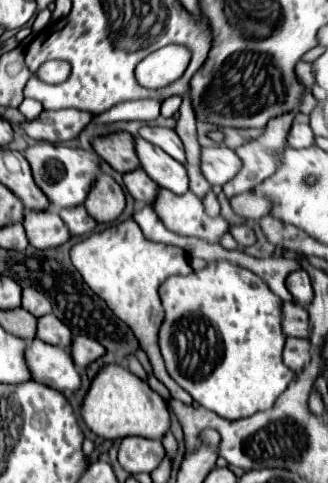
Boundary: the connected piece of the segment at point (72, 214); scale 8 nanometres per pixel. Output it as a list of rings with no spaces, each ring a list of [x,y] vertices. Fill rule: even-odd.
[[[76,206],[76,210],[60,210],[60,218],[64,220],[70,234],[74,234],[74,236],[88,234],[96,228],[96,220],[92,216],[88,216],[84,206]]]

